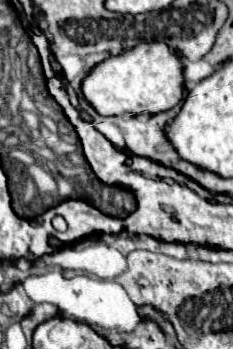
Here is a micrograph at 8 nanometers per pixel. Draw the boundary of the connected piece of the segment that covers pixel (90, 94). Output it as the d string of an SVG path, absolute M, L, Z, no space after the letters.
M162 41L138 43L136 47L100 61L92 71L82 79L84 99L94 107L96 113L108 115L156 115L172 109L182 99L184 77L182 63L174 51Z

